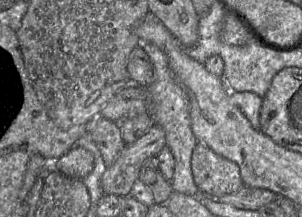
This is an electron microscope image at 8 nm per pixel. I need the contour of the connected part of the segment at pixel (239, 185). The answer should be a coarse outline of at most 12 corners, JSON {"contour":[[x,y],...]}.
{"contour":[[202,143],[191,168],[208,197],[244,187],[238,164]]}

